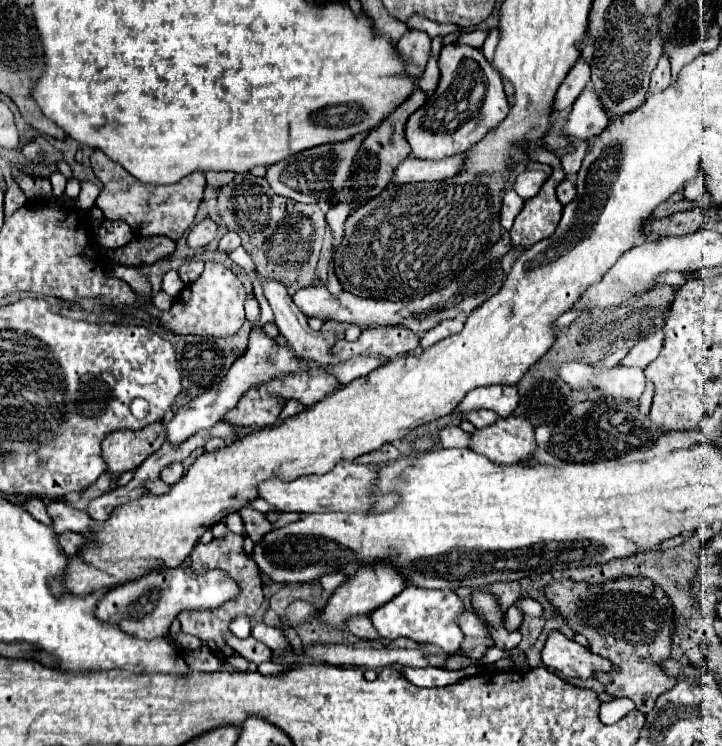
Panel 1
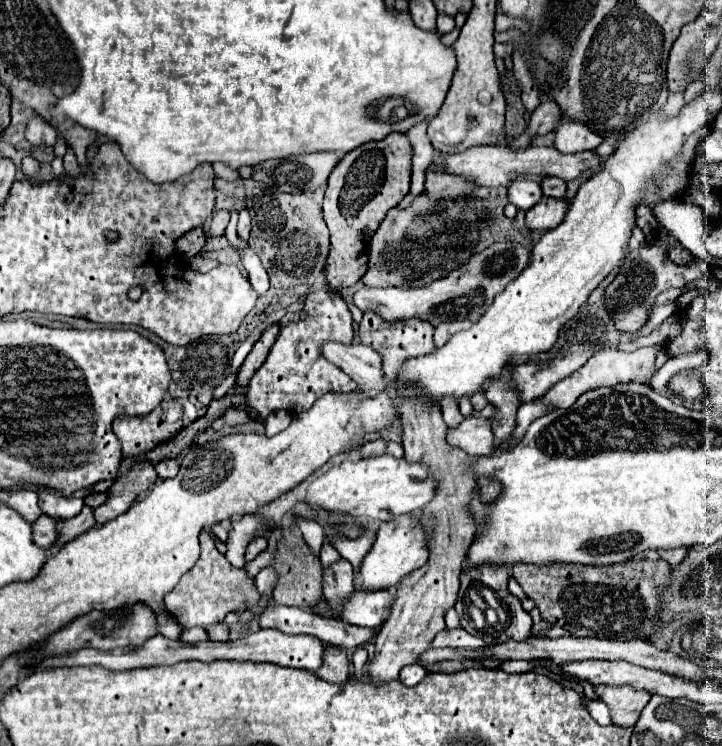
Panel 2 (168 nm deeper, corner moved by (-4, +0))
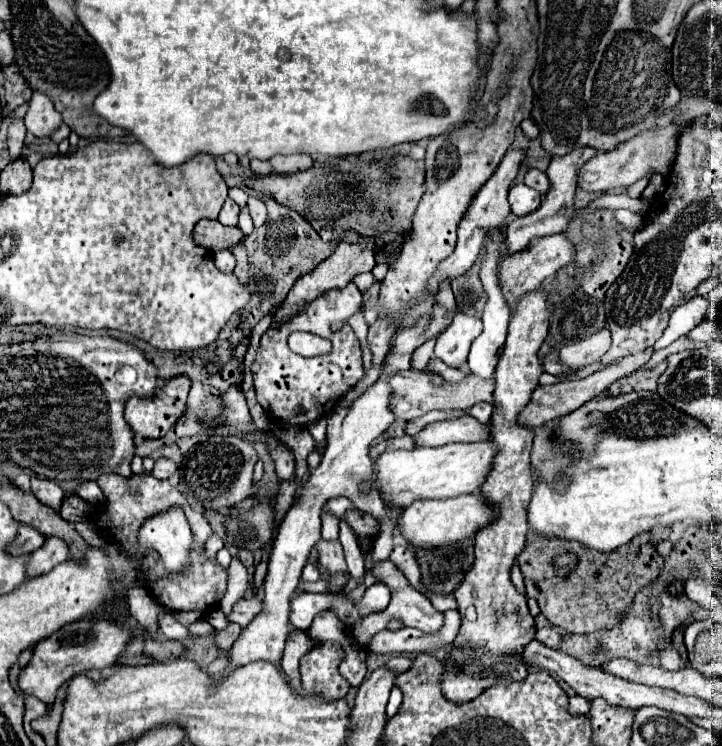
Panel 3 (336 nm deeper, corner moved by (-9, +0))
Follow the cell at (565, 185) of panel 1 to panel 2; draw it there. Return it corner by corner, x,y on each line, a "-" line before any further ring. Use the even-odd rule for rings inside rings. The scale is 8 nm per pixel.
543,178
541,182
543,194
545,196
553,196
553,198
563,198
567,192
567,182
559,180
559,178

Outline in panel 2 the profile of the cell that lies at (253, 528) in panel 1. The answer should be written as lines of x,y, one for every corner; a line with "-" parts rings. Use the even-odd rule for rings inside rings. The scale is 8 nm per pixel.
257,536
257,538
253,538
251,542
249,542
249,546
247,546
247,552
245,552
245,560
249,562
249,560
253,560
259,552
263,552
267,548
267,538
265,536

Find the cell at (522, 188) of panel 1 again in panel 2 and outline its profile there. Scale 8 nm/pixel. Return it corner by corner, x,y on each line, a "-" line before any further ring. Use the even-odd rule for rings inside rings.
517,178
509,186
509,202
513,202
519,210
529,210
531,206
535,206
541,200
541,196
543,196
541,184
535,180

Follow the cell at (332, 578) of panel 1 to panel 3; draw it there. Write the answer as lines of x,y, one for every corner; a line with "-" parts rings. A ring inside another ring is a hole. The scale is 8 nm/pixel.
322,516
322,538
338,540
338,522
336,516

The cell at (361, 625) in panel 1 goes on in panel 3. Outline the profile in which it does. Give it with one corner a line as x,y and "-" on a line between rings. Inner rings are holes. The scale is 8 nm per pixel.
320,538
316,542
316,552
318,552
318,562
328,570
328,574
336,574
346,570
346,560
344,552
338,540
324,540

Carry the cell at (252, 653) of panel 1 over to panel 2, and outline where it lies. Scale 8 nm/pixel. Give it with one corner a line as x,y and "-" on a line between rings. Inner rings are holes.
221,622
221,624
215,624
215,626
211,626
211,628
207,630
207,634
209,634
209,638
211,638
211,640
227,642
227,640
229,640
229,626
227,626
225,622

